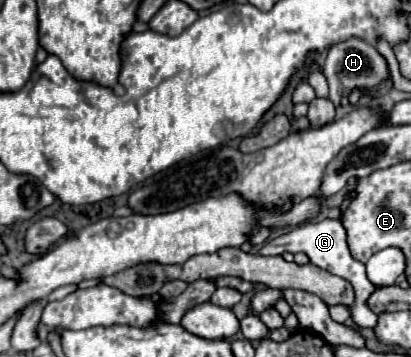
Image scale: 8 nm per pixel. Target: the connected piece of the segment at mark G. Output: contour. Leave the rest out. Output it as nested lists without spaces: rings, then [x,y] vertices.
[[[326,218],[322,222],[312,222],[312,224],[298,226],[298,228],[290,230],[290,232],[286,232],[286,234],[282,234],[282,236],[266,242],[258,250],[258,254],[262,254],[262,256],[278,256],[282,252],[292,252],[292,254],[304,252],[314,266],[326,268],[328,272],[338,274],[340,278],[346,278],[352,284],[352,288],[354,288],[354,304],[350,306],[350,318],[354,320],[354,324],[358,328],[372,328],[372,326],[376,326],[376,318],[378,316],[368,308],[368,298],[370,298],[372,291],[375,290],[375,286],[367,278],[364,264],[358,262],[350,254],[350,248],[348,248],[348,242],[346,242],[346,230],[344,230],[344,226],[342,226],[340,220]]]

